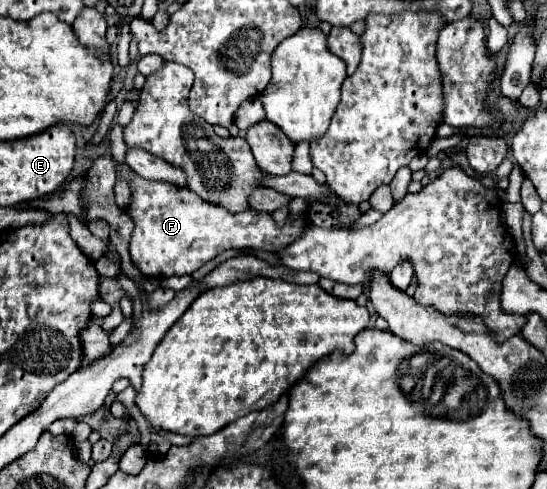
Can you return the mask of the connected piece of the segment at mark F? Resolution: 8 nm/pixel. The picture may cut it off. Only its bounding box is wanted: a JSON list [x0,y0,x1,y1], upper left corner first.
[117,164,309,278]

